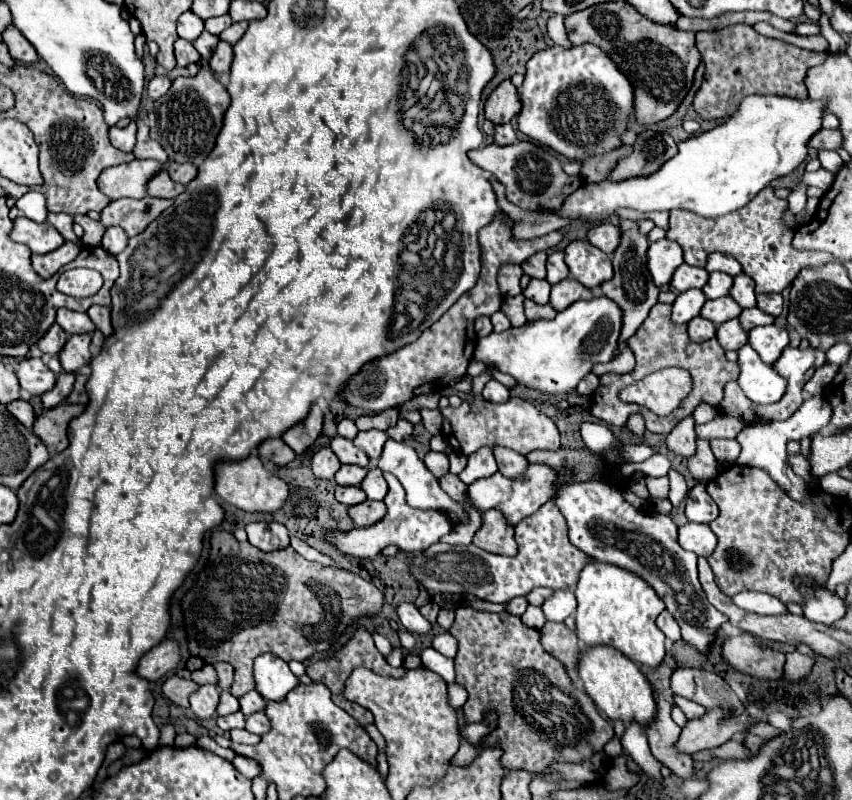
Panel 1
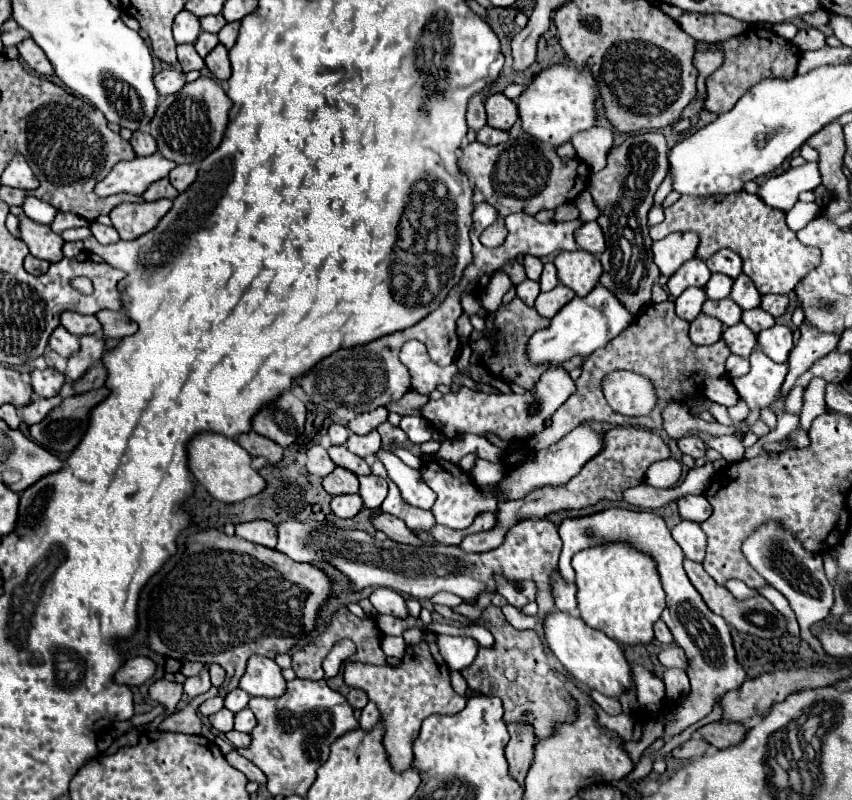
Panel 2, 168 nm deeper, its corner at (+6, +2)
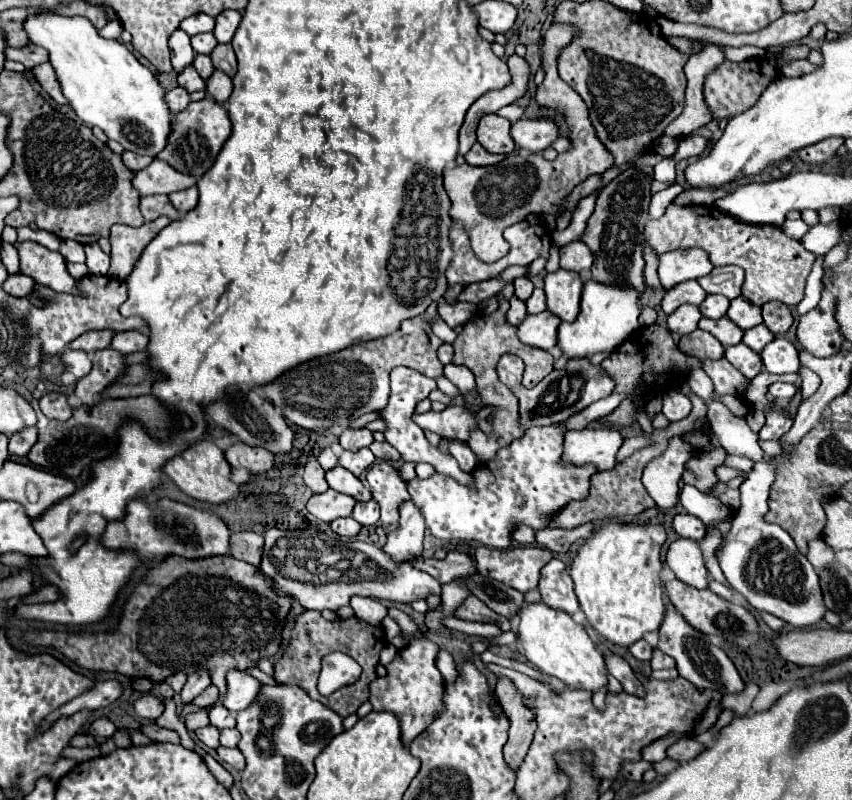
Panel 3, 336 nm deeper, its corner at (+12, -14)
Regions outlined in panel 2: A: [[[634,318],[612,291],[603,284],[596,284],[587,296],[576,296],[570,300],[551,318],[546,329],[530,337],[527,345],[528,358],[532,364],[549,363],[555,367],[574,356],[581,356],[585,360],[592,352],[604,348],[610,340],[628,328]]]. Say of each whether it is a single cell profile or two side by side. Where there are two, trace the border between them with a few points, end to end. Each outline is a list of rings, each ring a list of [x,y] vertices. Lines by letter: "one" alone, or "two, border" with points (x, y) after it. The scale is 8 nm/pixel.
A: one

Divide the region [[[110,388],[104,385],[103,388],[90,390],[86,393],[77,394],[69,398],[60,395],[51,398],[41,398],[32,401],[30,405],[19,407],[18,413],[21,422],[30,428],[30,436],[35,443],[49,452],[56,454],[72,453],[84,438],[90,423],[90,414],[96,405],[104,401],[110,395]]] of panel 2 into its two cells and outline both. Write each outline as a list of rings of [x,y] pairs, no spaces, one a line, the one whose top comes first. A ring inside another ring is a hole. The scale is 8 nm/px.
[[[104,385],[103,388],[97,388],[81,394],[76,393],[74,396],[64,398],[58,406],[55,406],[44,417],[44,420],[29,427],[31,439],[49,452],[56,452],[56,454],[62,454],[62,456],[71,455],[72,451],[76,449],[82,438],[84,438],[85,432],[88,431],[92,410],[96,405],[101,404],[110,395],[110,392],[110,388]]]
[[[60,395],[51,398],[39,397],[39,399],[36,399],[34,402],[32,401],[30,405],[19,407],[18,413],[21,422],[27,424],[29,427],[33,426],[33,424],[37,424],[37,422],[41,422],[62,400],[63,397]]]

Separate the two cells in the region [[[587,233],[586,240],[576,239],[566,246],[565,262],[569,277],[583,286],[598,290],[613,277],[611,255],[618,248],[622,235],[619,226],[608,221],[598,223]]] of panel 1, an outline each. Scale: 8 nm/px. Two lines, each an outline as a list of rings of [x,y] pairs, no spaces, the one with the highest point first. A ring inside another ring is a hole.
[[[608,221],[598,223],[593,228],[590,228],[587,233],[588,242],[608,255],[614,253],[614,250],[618,248],[619,242],[622,239],[619,226],[615,226]]]
[[[588,239],[570,242],[565,249],[565,262],[569,277],[593,290],[613,277],[611,255],[593,246]]]

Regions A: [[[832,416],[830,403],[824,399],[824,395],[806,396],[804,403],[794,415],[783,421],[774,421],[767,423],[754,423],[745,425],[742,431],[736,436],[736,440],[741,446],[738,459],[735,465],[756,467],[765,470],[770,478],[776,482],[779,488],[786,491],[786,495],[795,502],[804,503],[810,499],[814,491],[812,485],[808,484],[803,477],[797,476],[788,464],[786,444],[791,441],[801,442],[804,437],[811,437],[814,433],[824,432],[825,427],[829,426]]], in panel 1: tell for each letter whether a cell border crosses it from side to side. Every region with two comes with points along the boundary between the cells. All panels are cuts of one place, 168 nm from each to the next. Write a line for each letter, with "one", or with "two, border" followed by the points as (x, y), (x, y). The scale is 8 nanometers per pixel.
A: one

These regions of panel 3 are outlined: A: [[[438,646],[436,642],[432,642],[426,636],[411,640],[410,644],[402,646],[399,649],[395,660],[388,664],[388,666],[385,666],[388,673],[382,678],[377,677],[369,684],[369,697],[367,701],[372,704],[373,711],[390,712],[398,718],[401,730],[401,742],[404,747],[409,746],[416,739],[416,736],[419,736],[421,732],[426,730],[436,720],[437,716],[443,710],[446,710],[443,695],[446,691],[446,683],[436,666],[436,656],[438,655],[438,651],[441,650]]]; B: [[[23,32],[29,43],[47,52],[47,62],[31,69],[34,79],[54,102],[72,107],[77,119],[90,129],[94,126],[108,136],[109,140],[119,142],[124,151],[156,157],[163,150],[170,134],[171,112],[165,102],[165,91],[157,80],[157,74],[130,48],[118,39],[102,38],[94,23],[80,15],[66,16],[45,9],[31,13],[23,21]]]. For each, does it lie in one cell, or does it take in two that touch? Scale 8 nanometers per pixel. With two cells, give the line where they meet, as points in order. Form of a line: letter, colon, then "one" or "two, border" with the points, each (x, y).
A: one
B: two, border (46, 62), (53, 69), (61, 94), (67, 103)

